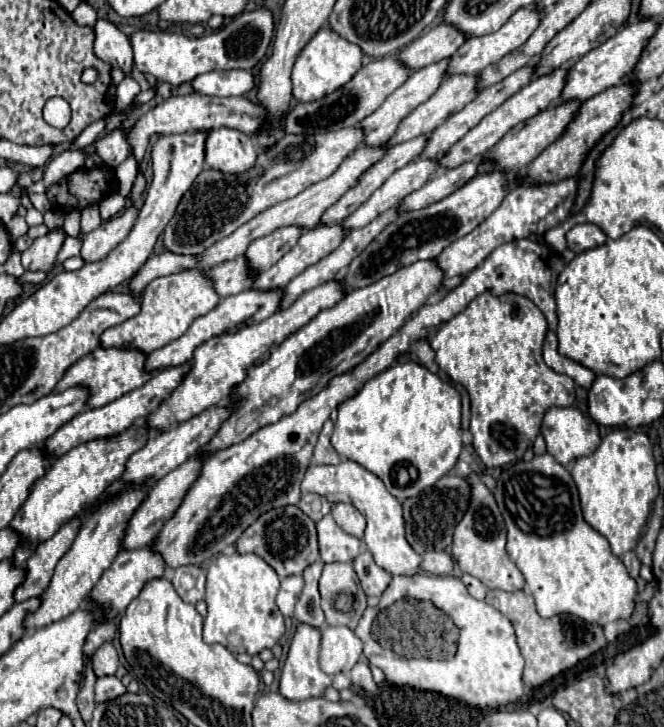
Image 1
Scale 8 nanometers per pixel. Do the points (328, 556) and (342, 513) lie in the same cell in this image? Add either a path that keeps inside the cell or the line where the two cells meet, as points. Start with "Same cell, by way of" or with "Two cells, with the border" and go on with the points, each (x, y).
Two cells, with the border (331, 513), (333, 520), (335, 520), (335, 522), (345, 532), (347, 532), (347, 534), (350, 534), (351, 536), (356, 536), (357, 538), (363, 540)

